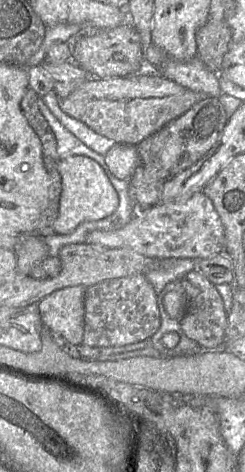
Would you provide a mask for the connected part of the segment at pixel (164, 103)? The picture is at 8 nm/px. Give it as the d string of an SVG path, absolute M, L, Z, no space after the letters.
M133 74L107 79L89 77L70 95L61 98L59 105L63 112L116 144L138 145L204 97L160 74Z

